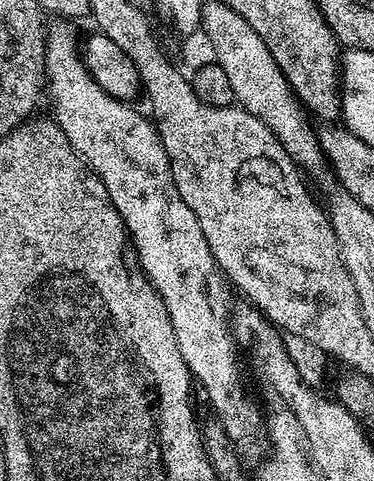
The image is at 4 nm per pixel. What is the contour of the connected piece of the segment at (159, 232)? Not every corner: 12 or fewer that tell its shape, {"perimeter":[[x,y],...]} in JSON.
{"perimeter":[[46,33],[52,118],[104,182],[191,377],[261,457],[224,279],[149,115]]}

